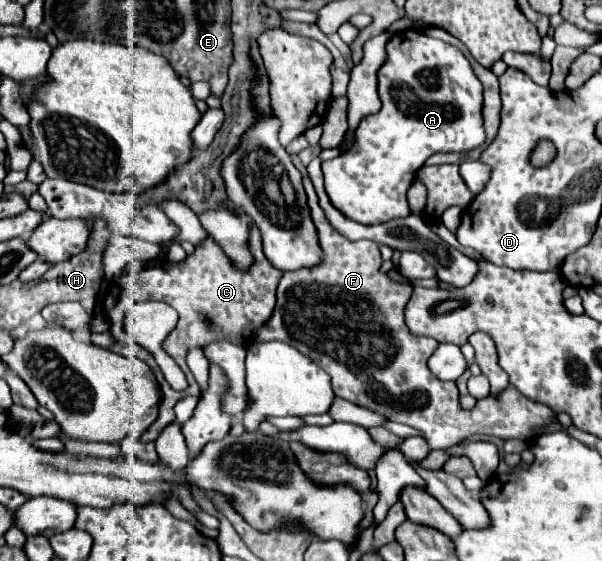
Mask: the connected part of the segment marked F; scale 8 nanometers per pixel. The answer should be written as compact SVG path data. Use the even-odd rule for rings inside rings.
M293 156L293 162L303 172L303 184L325 252L325 264L283 272L273 316L265 326L253 332L249 342L281 340L295 346L331 376L337 398L365 406L387 416L391 422L421 430L433 450L451 448L473 434L531 442L539 430L545 430L557 420L557 414L549 406L529 400L517 392L517 388L511 388L511 384L501 390L501 394L489 394L477 400L471 410L461 408L457 384L437 380L427 368L427 360L439 342L429 336L411 334L405 324L405 304L409 302L413 286L395 282L379 270L379 244L369 240L351 242L335 232L329 220L325 220L305 166L297 156Z

